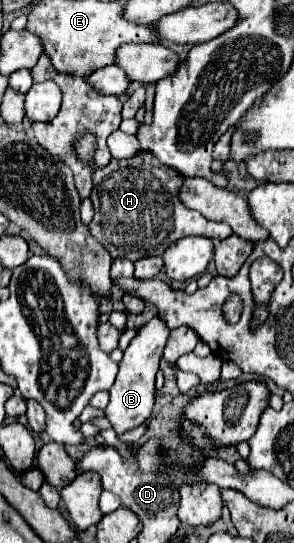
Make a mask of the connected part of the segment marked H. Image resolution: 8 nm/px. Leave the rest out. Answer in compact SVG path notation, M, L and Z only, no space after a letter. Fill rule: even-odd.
M139 152L137 156L133 156L129 160L111 160L105 168L99 168L93 172L91 200L93 200L95 216L89 224L89 232L109 250L109 254L113 258L127 258L131 262L145 258L145 256L161 256L169 248L169 244L173 244L175 240L179 240L183 236L205 236L211 240L223 240L223 238L231 236L233 232L227 224L211 222L211 220L203 218L199 212L189 210L181 204L179 188L181 188L183 180L185 180L185 176L181 176L173 168L161 164L151 152Z

